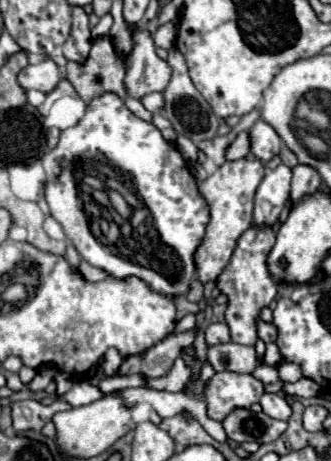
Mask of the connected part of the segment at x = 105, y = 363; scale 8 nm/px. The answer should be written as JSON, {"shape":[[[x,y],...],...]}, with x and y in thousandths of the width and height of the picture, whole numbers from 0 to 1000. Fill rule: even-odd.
{"shape":[[[329,755],[308,779],[305,796],[323,816],[341,816],[360,792],[366,792],[369,781],[372,777],[347,755]]]}

